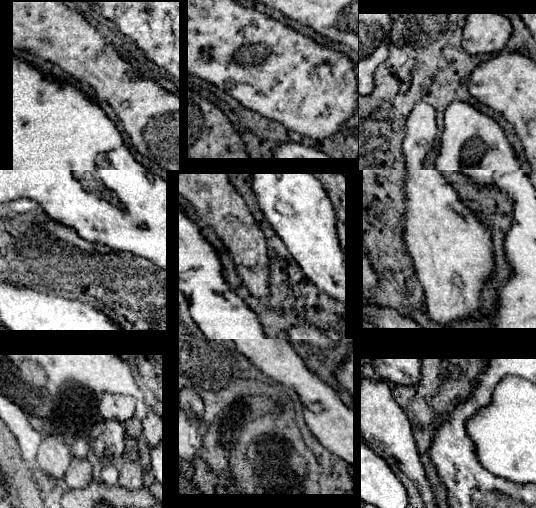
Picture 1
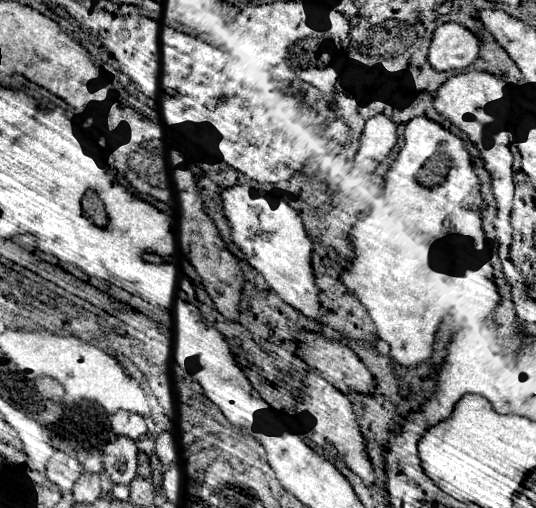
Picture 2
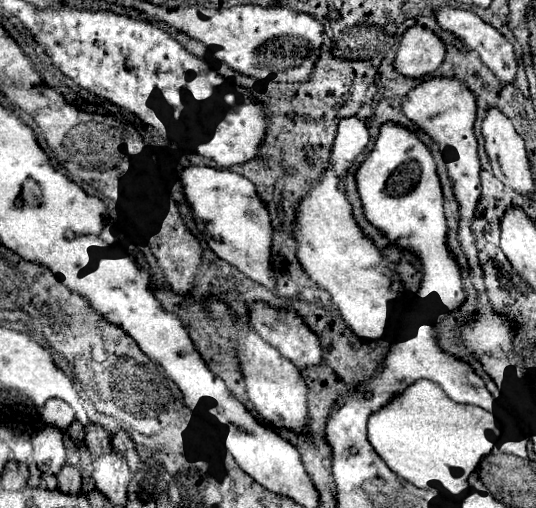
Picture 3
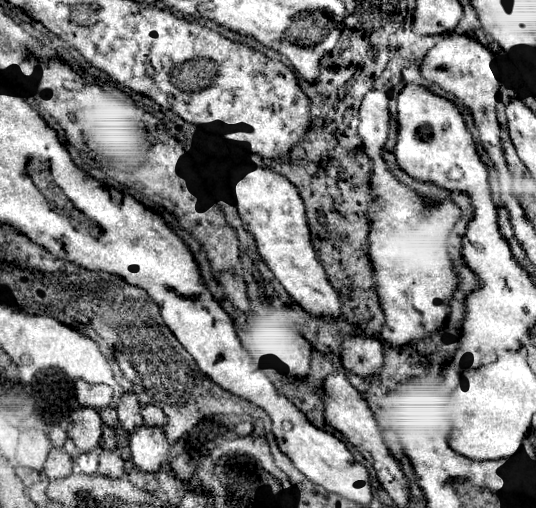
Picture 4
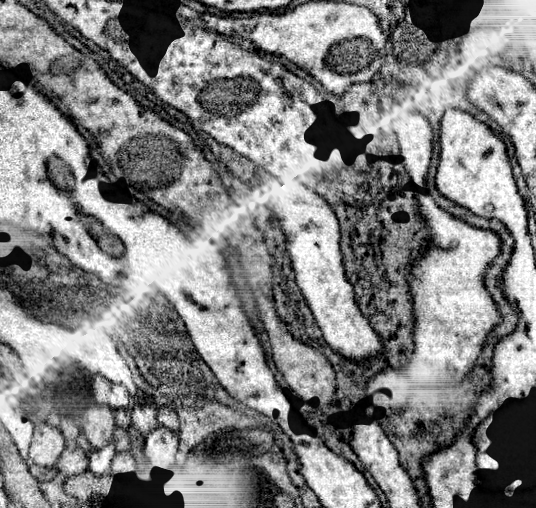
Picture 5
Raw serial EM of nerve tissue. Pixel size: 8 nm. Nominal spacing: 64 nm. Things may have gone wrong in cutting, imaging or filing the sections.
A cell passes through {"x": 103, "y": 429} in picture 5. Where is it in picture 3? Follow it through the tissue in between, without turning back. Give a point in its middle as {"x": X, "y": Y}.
{"x": 49, "y": 445}

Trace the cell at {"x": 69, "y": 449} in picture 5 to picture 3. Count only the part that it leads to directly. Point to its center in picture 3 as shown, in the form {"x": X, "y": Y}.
{"x": 15, "y": 474}

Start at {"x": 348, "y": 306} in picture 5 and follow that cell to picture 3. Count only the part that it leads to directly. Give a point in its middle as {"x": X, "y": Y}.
{"x": 240, "y": 230}

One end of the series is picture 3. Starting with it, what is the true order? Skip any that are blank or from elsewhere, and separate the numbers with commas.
3, 2, 1, 4, 5

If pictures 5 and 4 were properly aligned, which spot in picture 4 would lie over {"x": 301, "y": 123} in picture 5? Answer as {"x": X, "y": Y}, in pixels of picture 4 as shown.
{"x": 272, "y": 94}

